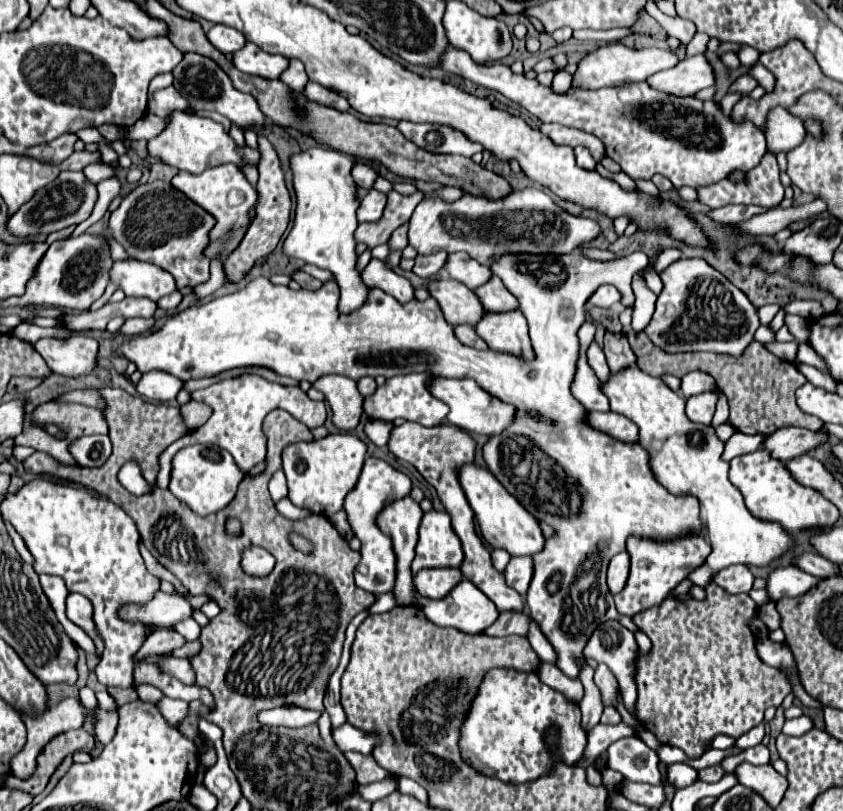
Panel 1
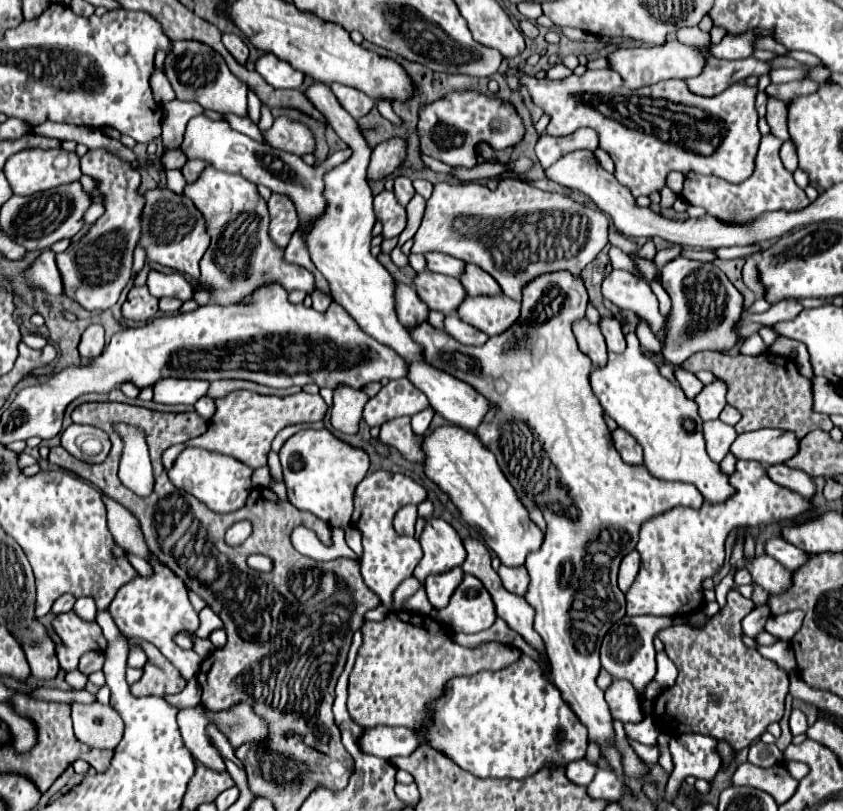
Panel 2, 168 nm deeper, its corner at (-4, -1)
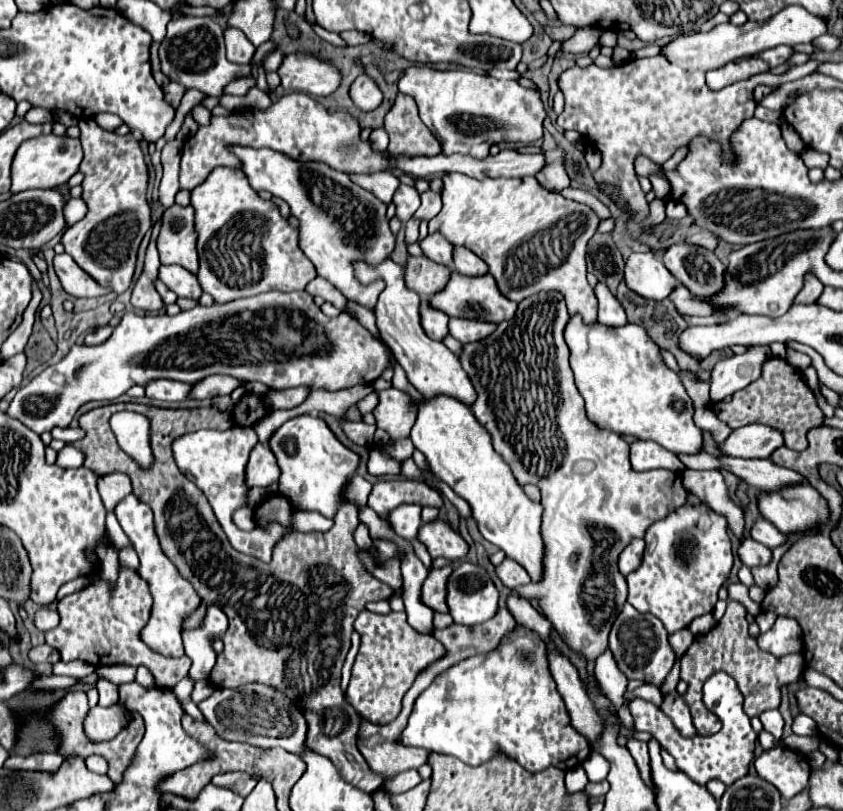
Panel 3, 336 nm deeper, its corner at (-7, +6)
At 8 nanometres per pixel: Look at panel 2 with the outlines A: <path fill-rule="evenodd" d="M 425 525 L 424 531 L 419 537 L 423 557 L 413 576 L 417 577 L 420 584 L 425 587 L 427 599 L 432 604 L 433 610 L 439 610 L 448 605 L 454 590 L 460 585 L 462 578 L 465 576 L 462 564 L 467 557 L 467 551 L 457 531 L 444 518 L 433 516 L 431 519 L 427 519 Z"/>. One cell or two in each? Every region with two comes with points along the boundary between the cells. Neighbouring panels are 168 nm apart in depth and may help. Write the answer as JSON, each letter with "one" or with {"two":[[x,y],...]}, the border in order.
{"A":{"two":[[461,566],[458,565],[443,572],[432,573],[422,584]]}}

